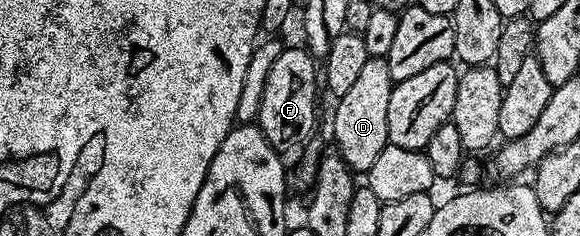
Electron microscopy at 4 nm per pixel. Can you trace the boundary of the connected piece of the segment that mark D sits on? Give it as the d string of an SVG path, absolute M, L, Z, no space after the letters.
M370 56L351 90L347 90L347 94L336 101L337 109L333 112L333 140L337 143L335 152L354 174L368 174L375 158L379 158L379 154L389 143L387 105L391 103L394 83L388 59L384 56Z

